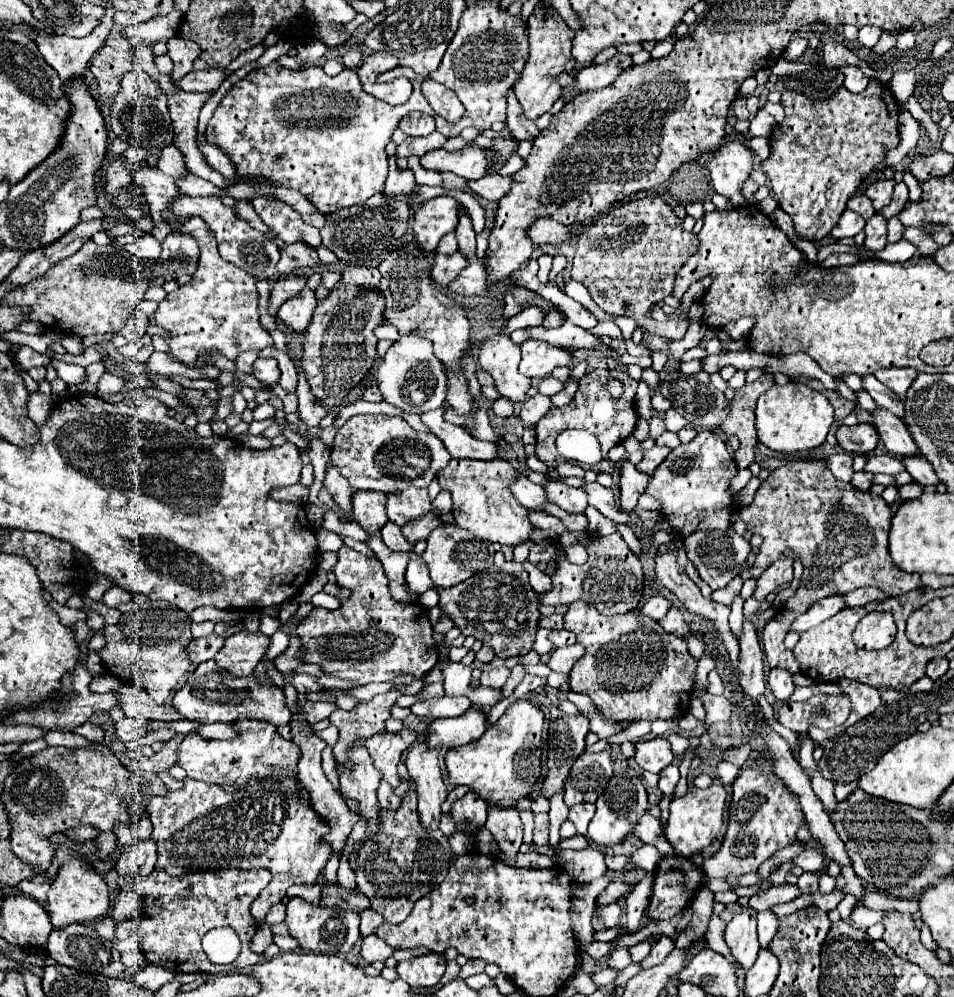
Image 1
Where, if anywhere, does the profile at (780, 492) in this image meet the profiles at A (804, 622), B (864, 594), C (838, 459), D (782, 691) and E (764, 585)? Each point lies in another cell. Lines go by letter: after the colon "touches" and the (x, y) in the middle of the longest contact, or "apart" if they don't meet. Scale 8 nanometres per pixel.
A: touches (811, 605)
B: touches (866, 586)
C: touches (834, 474)
D: touches (781, 668)
E: touches (769, 565)

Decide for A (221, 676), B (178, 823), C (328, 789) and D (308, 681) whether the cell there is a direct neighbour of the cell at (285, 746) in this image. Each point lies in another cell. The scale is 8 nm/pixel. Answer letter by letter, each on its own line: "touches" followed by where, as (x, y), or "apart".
A: touches (257, 719)
B: touches (247, 779)
C: touches (299, 753)
D: apart

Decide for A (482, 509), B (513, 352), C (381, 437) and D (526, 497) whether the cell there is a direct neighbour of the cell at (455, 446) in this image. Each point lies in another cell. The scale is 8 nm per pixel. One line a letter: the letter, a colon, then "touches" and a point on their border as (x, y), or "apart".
A: touches (476, 458)
B: apart
C: touches (443, 443)
D: apart

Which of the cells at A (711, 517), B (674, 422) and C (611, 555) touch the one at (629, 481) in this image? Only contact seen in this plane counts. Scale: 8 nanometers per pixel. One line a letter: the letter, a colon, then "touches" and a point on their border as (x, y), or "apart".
A: touches (647, 484)
B: apart
C: apart

